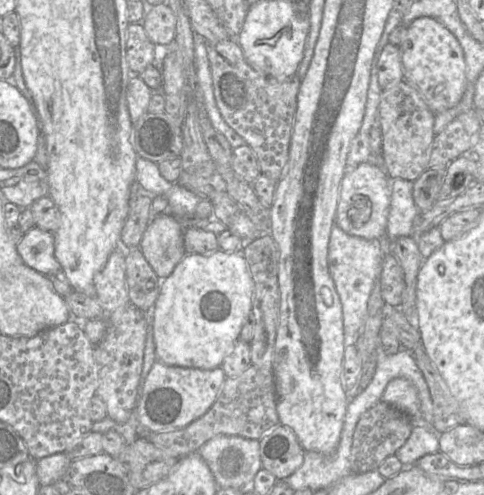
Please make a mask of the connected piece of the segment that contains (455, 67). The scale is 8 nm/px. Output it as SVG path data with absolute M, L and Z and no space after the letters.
M419 17L408 26L398 46L404 79L411 84L436 114L451 109L461 100L466 88L466 64L457 38L440 22L430 17Z

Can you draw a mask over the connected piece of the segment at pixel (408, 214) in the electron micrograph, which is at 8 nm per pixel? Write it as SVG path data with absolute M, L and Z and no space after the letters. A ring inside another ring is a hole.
M391 179L391 204L386 225L386 236L391 242L412 235L413 221L419 213L413 199L413 183Z

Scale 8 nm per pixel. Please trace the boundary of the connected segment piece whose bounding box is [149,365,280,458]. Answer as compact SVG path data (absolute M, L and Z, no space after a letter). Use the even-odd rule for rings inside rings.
M250 365L235 377L226 377L211 408L186 427L152 434L149 441L167 455L182 458L197 450L217 435L237 435L249 439L261 439L280 424L277 413L277 395L272 371L260 370Z

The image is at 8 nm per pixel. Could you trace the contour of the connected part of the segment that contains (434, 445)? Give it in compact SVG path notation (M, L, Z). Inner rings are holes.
M415 422L411 434L405 444L399 448L395 456L405 466L415 466L421 457L439 451L438 436L423 422Z

